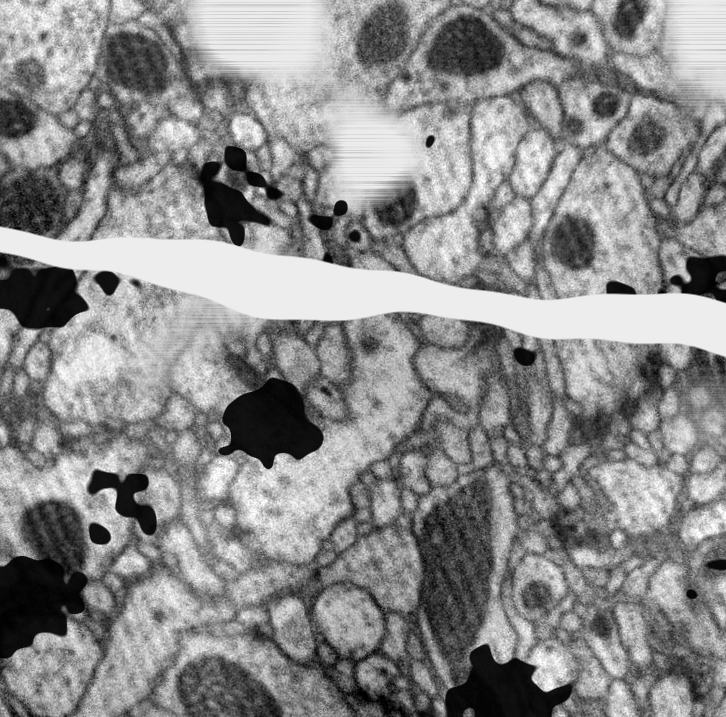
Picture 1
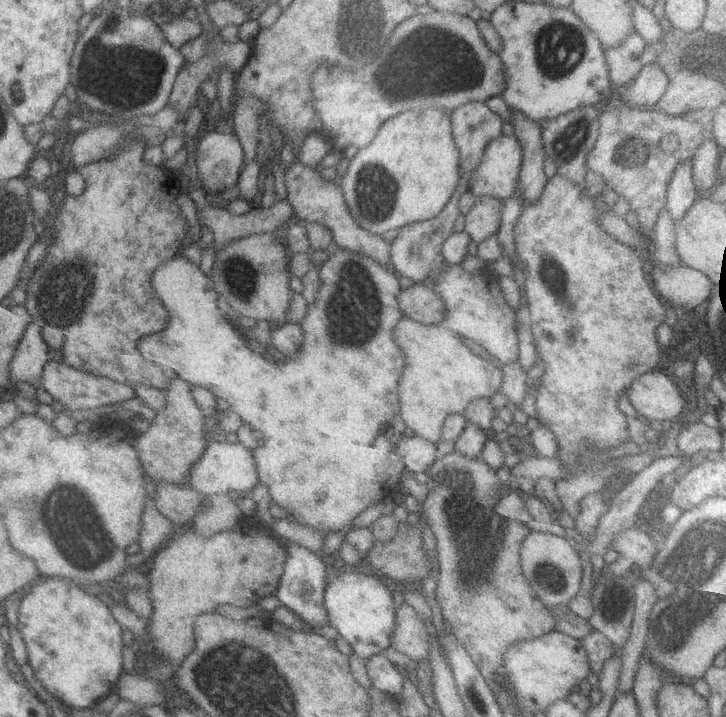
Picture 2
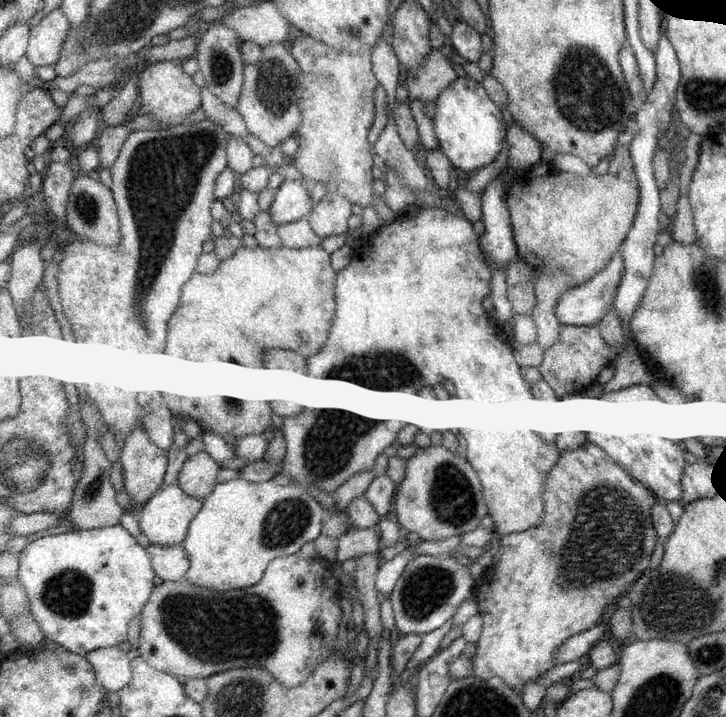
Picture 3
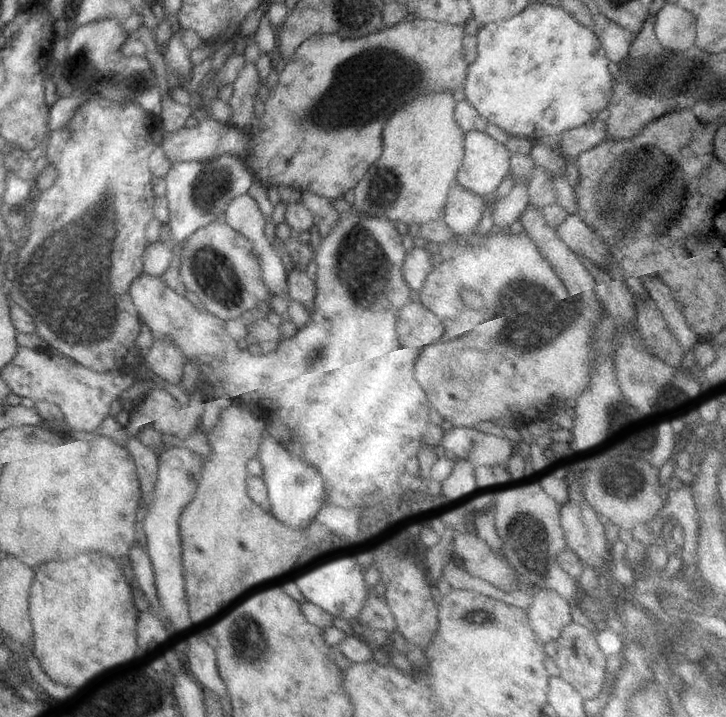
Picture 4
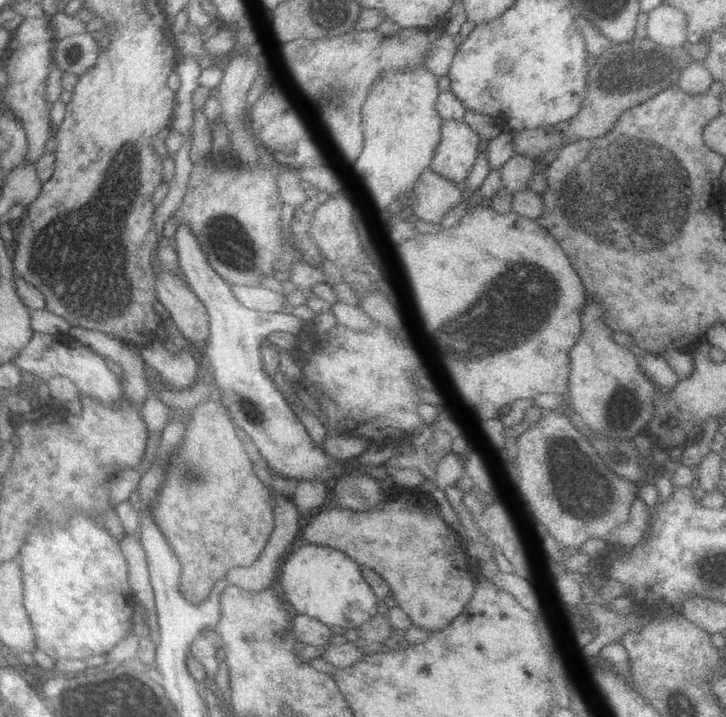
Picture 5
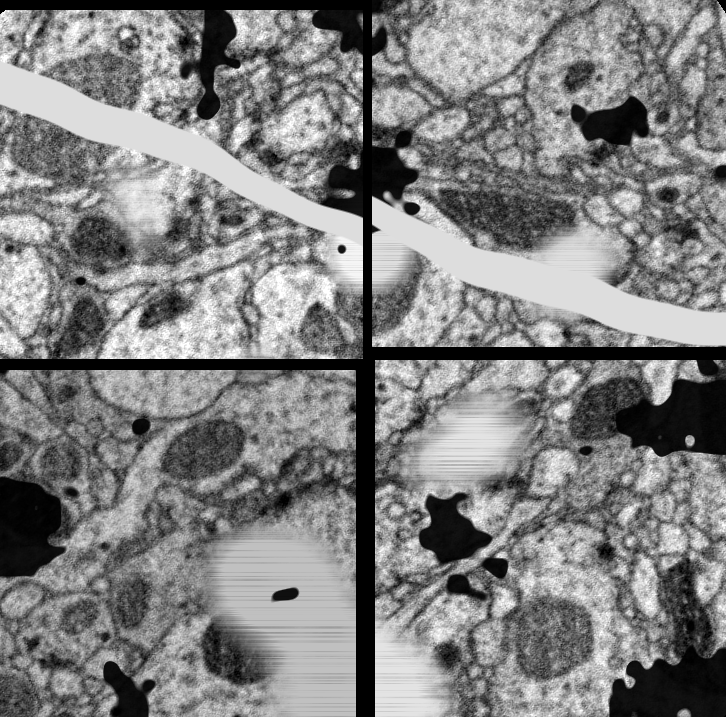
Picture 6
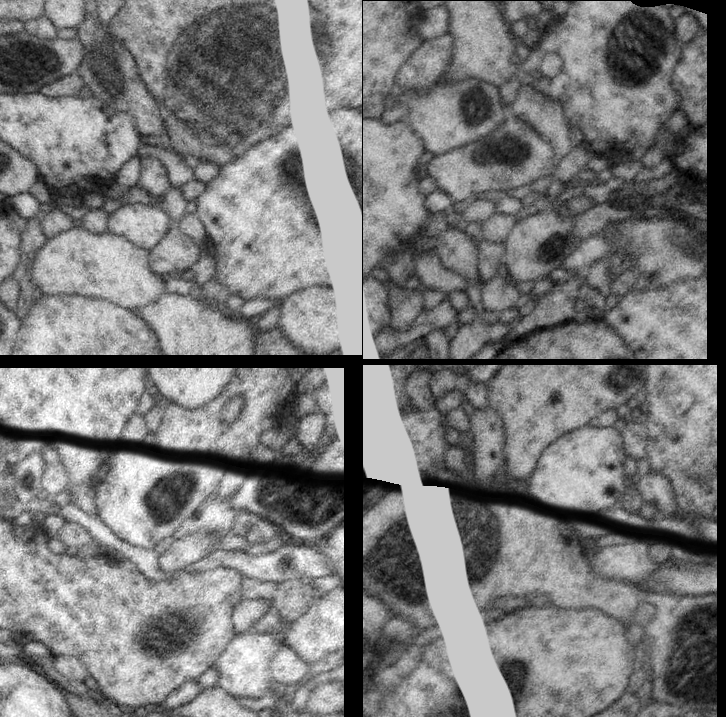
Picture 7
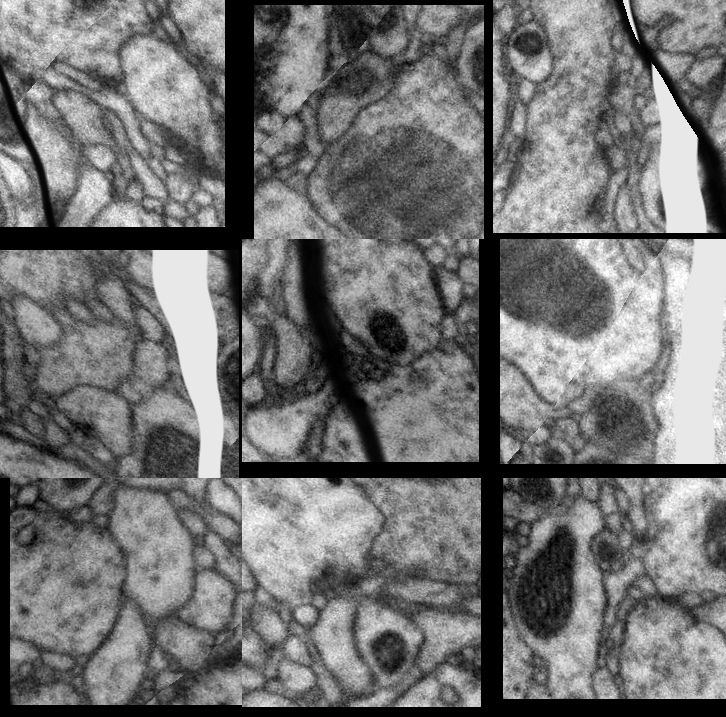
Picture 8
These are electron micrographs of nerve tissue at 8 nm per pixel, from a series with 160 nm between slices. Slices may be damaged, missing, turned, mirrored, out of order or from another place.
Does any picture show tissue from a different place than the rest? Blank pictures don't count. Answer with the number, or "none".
6

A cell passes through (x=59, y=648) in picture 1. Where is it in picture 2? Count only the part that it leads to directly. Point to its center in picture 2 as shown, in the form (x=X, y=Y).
(x=75, y=644)

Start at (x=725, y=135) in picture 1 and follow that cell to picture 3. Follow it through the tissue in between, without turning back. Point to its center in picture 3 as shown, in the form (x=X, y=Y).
(x=1, y=400)

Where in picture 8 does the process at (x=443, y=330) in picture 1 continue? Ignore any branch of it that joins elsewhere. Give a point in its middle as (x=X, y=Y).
(x=165, y=89)

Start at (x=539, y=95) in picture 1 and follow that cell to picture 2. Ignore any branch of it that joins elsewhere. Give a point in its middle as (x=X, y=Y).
(x=531, y=179)

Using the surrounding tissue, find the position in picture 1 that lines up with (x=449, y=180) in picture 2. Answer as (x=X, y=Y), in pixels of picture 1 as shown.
(x=467, y=172)

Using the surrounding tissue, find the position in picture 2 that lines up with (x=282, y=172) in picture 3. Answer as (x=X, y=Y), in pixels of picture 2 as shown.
(x=480, y=486)

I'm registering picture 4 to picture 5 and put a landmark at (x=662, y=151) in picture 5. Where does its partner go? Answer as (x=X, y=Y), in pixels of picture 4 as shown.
(x=665, y=159)

